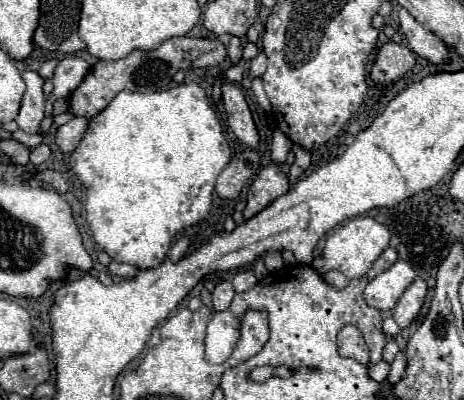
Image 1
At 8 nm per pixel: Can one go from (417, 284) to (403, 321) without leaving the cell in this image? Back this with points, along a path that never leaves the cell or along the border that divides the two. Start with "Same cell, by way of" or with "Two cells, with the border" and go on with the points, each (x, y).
Same cell, by way of (415, 304)

